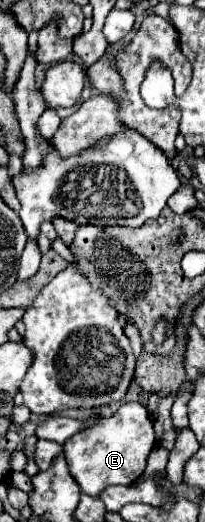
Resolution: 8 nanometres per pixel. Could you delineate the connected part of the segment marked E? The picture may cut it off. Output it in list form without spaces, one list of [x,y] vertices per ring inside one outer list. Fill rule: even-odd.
[[[131,401],[123,403],[115,415],[107,419],[103,417],[95,427],[71,437],[63,447],[71,475],[79,483],[81,491],[97,497],[109,485],[131,485],[133,481],[137,481],[155,445],[155,429],[147,407]]]

